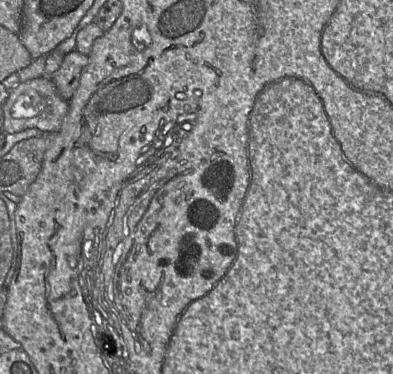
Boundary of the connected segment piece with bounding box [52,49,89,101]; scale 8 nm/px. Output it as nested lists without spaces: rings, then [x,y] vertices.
[[[76,49],[64,56],[60,68],[52,76],[52,81],[62,99],[70,101],[78,88],[81,74],[88,62],[88,55],[81,54]]]

